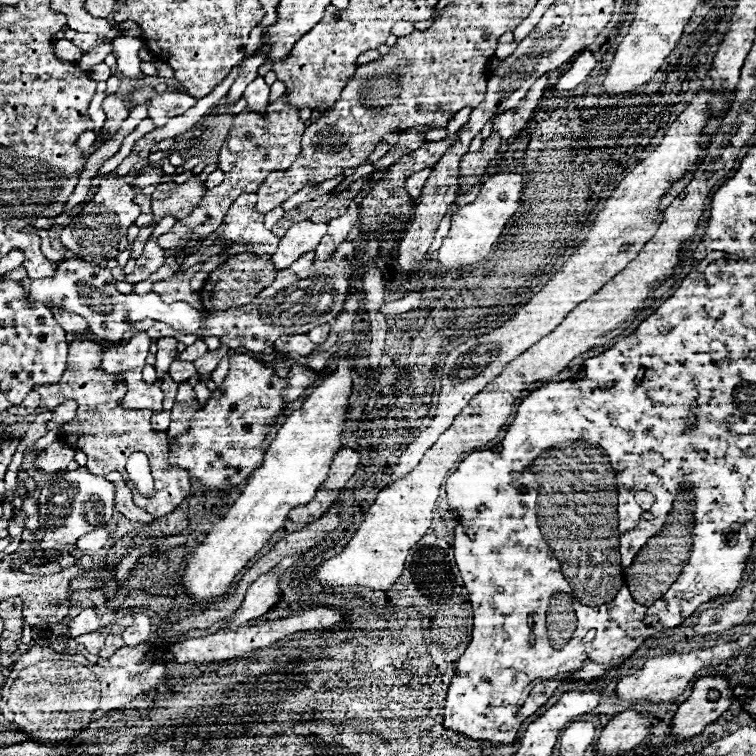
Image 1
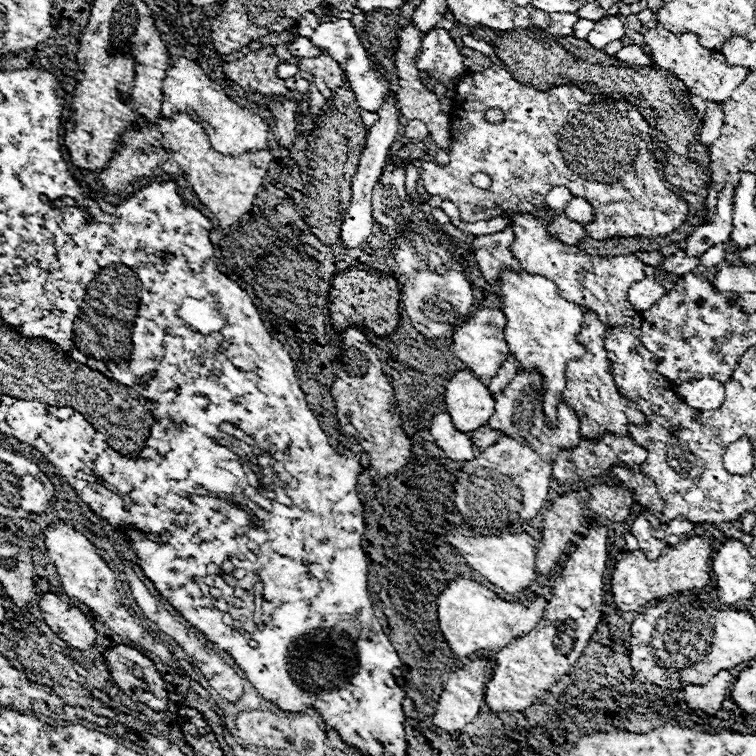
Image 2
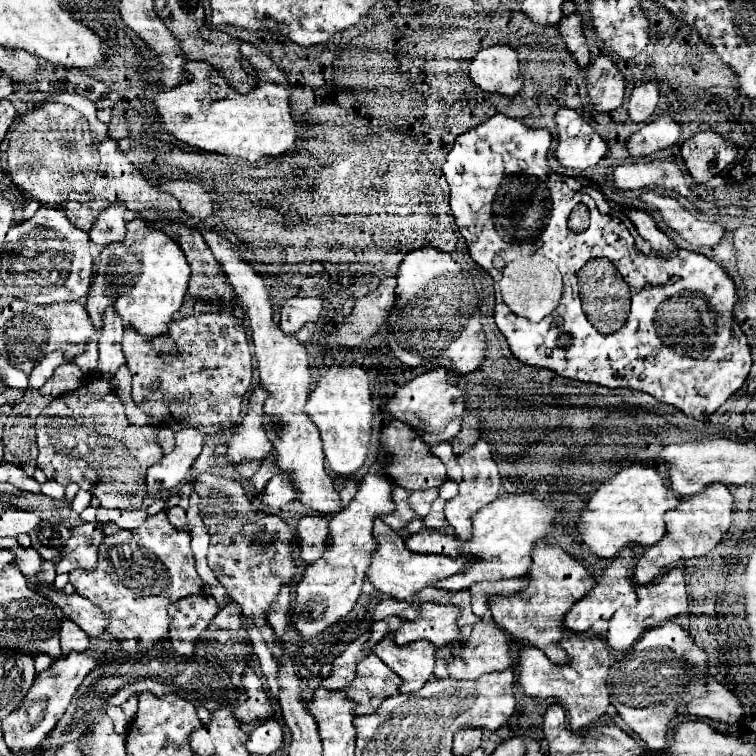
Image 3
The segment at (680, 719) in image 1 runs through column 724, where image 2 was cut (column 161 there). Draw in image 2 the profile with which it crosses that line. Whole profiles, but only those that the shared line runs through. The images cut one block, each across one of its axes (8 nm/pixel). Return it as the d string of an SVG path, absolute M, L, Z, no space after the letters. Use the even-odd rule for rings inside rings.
M118 644L102 652L106 668L114 684L134 700L150 706L156 712L168 708L168 690L154 664L136 648Z

